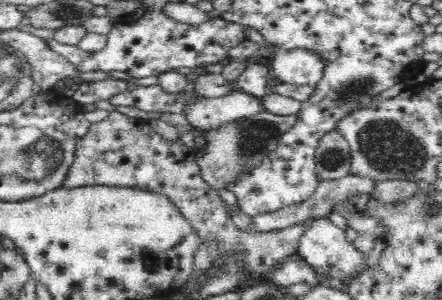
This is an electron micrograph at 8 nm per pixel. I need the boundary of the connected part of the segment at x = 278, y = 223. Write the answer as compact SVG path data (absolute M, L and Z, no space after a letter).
M349 174L341 179L332 179L329 181L320 180L318 187L314 189L314 194L310 198L300 203L295 203L283 208L277 209L270 213L261 213L254 216L254 229L252 229L252 235L258 235L260 232L274 231L277 229L284 229L294 225L296 223L302 223L308 219L328 217L329 213L336 207L346 201L349 197L355 194L367 193L370 195L374 190L376 184L370 179L360 178L358 176L352 176Z

